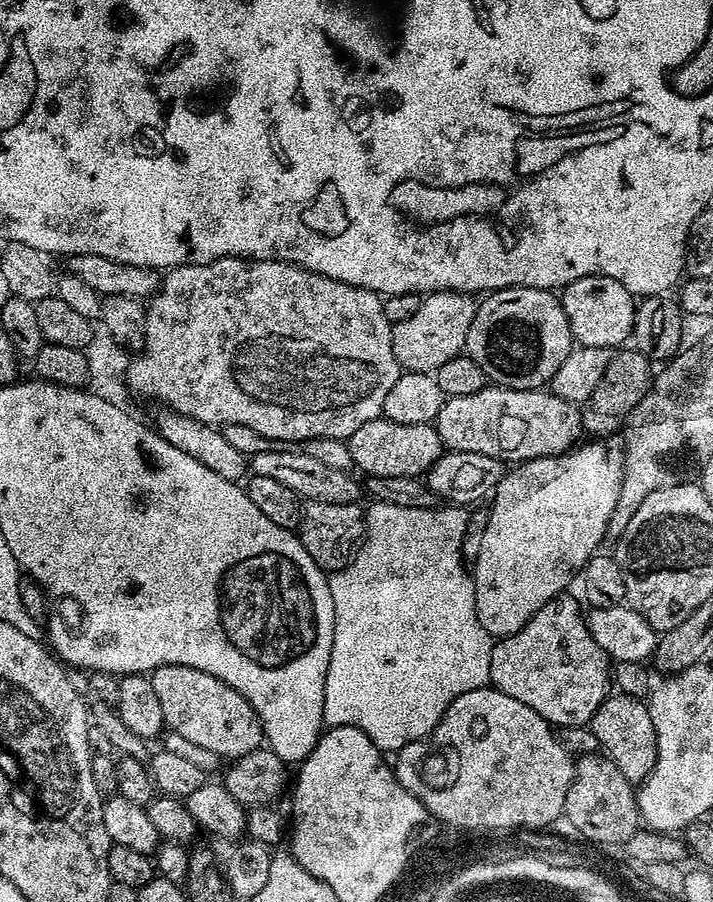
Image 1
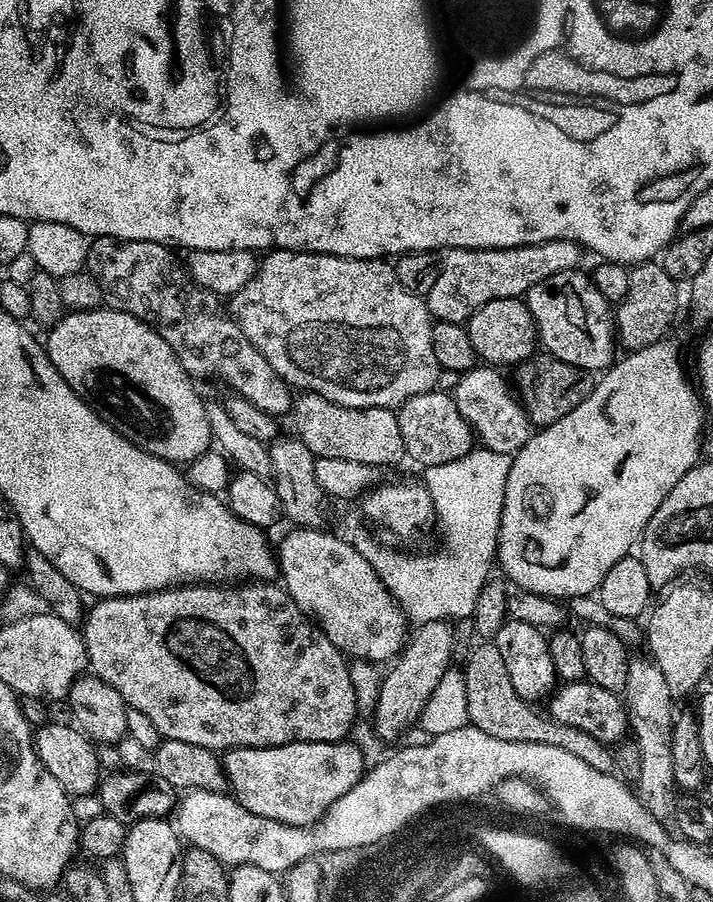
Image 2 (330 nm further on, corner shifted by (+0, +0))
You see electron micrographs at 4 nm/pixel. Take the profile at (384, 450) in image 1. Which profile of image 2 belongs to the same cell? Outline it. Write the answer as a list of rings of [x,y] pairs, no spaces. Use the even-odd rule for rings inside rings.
[[[300,392],[293,399],[290,420],[296,423],[295,435],[315,457],[342,458],[345,462],[362,462],[381,470],[387,469],[387,464],[405,459],[398,415],[391,408],[338,406],[338,402],[330,402],[313,392]]]

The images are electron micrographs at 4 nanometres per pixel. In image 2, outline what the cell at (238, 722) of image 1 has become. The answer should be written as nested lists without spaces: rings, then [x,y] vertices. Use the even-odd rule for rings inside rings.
[[[197,582],[195,584],[186,584],[175,588],[163,588],[161,592],[143,592],[140,596],[105,596],[97,599],[96,604],[87,609],[86,615],[82,621],[82,635],[84,637],[84,649],[88,655],[87,667],[90,669],[91,675],[102,678],[102,682],[110,682],[110,686],[114,686],[114,690],[118,690],[118,694],[122,694],[124,703],[129,708],[139,710],[141,714],[146,714],[146,718],[150,718],[150,722],[154,722],[154,726],[160,731],[161,737],[165,740],[177,740],[178,742],[190,742],[190,746],[202,746],[206,750],[223,754],[229,748],[273,748],[274,746],[282,746],[283,744],[297,744],[298,742],[334,742],[335,740],[343,740],[349,734],[352,723],[356,720],[356,688],[352,685],[352,672],[348,669],[349,661],[344,653],[339,652],[330,642],[330,638],[326,638],[326,634],[319,626],[314,626],[313,621],[301,610],[298,605],[292,603],[288,593],[283,587],[276,582],[240,582],[237,588],[228,588],[232,586],[221,586],[216,582]]]

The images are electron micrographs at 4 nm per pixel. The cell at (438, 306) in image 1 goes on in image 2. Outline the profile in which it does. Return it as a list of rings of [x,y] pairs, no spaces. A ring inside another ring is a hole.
[[[551,240],[517,248],[450,248],[439,257],[440,273],[426,297],[433,321],[464,324],[474,313],[498,298],[524,298],[550,274],[579,269],[580,245],[572,240]]]

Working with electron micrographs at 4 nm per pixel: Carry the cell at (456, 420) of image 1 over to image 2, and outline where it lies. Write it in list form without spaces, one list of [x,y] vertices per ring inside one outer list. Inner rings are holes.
[[[433,390],[410,398],[398,409],[398,426],[402,430],[405,457],[420,464],[421,469],[454,462],[474,447],[474,433],[462,418],[455,399],[449,393]]]

